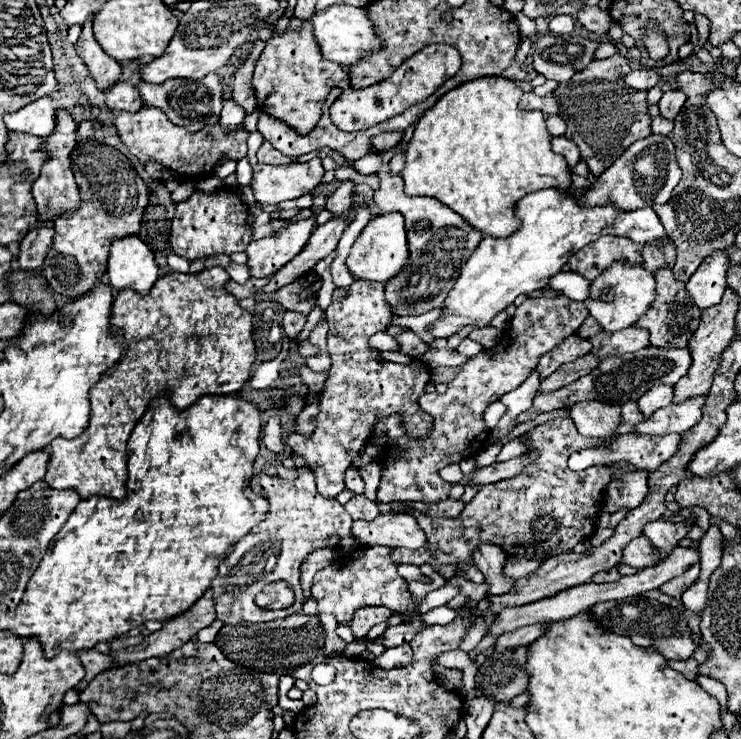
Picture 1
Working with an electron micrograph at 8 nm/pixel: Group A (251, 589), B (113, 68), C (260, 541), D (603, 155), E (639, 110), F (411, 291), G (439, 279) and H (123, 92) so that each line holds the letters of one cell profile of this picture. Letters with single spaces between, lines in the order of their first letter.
A C
B
D E
F G
H

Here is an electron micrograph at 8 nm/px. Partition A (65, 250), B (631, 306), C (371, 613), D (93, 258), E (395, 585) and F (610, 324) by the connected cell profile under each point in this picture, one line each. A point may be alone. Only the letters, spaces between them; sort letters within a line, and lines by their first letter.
A D
B F
C
E

